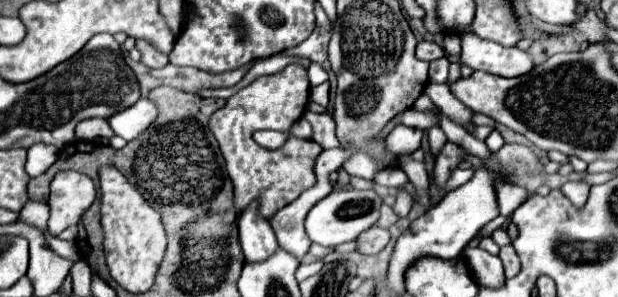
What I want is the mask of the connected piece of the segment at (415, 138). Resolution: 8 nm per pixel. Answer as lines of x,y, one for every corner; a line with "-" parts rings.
396,126
388,138
386,138
386,154
404,154
404,152
414,152
420,146
422,140
422,130
414,130
408,126

